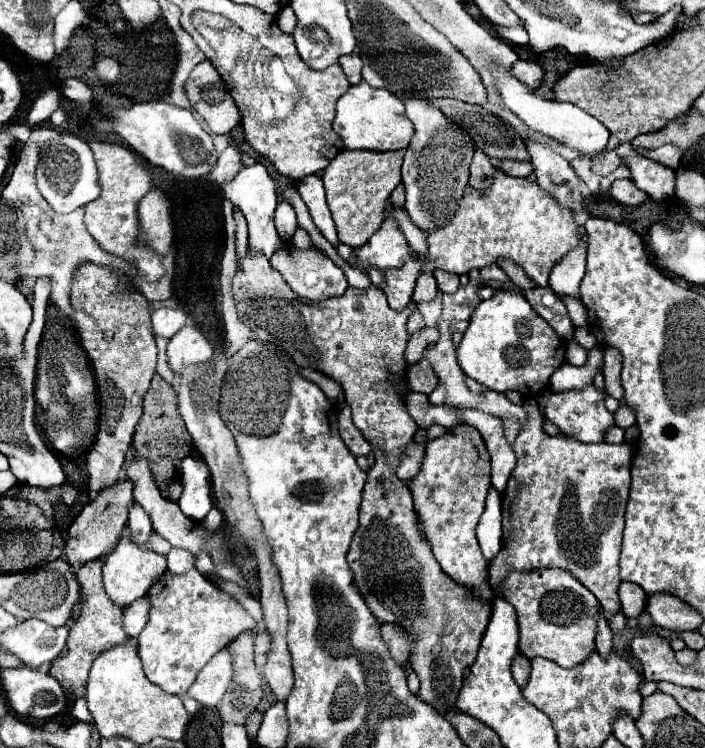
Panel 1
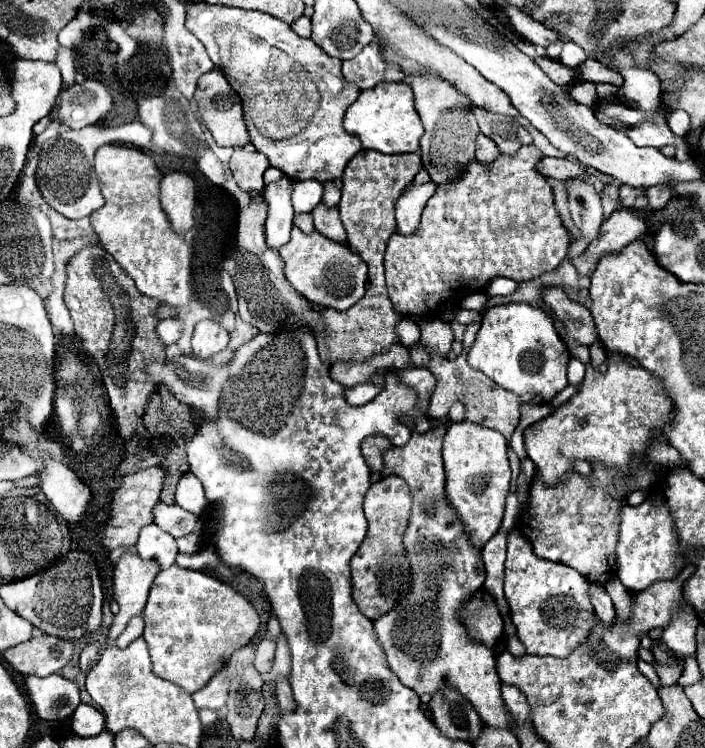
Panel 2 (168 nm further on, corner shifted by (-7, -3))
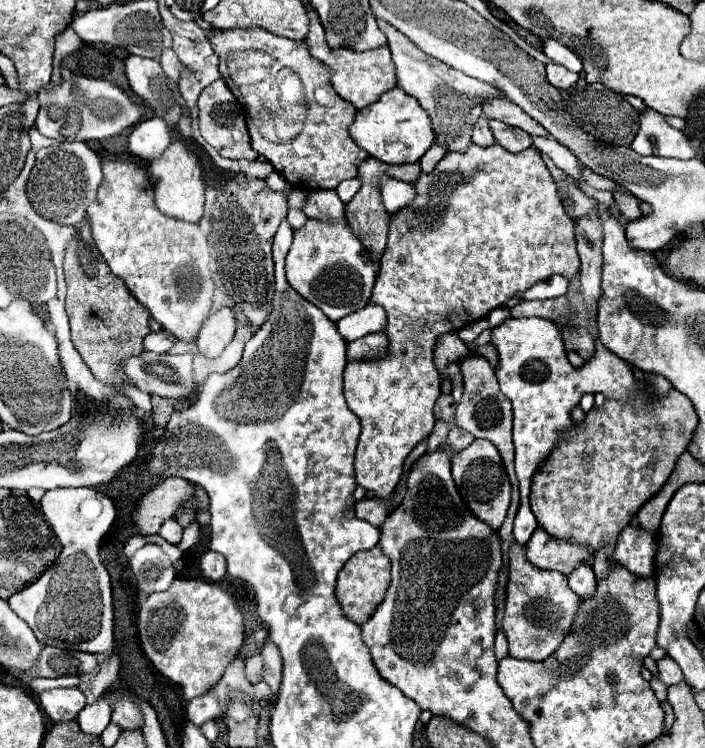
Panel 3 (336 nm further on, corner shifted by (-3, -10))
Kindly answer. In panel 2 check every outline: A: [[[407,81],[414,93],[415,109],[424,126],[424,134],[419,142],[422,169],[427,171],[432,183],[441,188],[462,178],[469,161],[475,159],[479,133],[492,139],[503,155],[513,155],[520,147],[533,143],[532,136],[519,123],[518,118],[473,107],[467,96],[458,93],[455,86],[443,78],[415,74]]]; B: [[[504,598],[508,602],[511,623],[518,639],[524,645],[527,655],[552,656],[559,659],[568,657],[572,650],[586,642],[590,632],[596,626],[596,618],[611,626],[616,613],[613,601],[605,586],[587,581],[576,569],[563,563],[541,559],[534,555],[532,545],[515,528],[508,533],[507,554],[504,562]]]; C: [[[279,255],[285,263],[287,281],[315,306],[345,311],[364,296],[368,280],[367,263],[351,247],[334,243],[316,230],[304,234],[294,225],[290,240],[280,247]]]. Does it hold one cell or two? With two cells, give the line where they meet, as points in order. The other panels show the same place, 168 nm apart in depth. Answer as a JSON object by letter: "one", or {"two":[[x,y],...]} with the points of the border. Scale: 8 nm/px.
{"A":{"two":[[473,107],[470,110],[479,132]]},"B":{"two":[[589,582],[588,596],[597,617]]},"C":"one"}

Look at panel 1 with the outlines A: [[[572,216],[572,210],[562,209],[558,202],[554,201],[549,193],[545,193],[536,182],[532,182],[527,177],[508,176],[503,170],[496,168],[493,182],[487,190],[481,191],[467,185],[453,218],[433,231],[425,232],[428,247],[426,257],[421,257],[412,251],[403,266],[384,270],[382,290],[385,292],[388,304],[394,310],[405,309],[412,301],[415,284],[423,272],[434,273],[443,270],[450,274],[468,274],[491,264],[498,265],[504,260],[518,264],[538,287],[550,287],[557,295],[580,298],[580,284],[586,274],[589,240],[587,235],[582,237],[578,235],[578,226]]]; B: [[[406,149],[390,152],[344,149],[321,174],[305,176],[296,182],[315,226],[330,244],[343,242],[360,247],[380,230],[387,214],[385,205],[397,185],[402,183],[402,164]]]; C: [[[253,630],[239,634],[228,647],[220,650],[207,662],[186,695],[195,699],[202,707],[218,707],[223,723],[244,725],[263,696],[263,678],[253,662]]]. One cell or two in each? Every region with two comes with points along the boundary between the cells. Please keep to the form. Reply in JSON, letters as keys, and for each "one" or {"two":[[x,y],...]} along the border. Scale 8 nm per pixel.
{"A":{"two":[[581,237],[550,270],[548,275],[550,286]]},"B":{"two":[[321,174],[326,204],[335,225],[337,238],[340,241]]},"C":{"two":[[228,647],[227,649],[231,657],[231,676],[218,706]]}}

